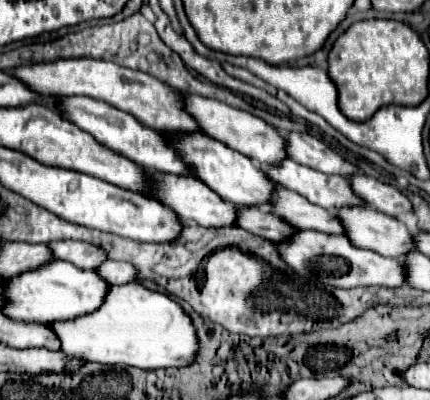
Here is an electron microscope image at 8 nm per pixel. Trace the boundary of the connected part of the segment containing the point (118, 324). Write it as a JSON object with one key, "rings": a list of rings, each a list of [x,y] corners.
{"rings":[[[139,283],[113,285],[105,303],[89,315],[57,321],[53,331],[61,339],[61,349],[73,357],[85,357],[103,365],[129,365],[137,369],[187,367],[197,359],[197,333],[185,309],[167,293],[151,291]]]}

